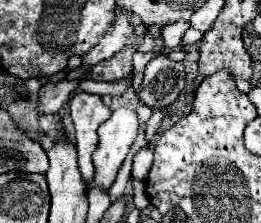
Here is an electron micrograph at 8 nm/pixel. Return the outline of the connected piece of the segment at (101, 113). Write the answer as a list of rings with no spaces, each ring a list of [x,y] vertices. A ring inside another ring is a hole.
[[[77,92],[69,100],[71,120],[75,124],[75,146],[79,154],[79,170],[83,182],[89,184],[93,180],[93,152],[97,148],[97,128],[105,118],[109,118],[111,110],[101,102],[101,96]]]

